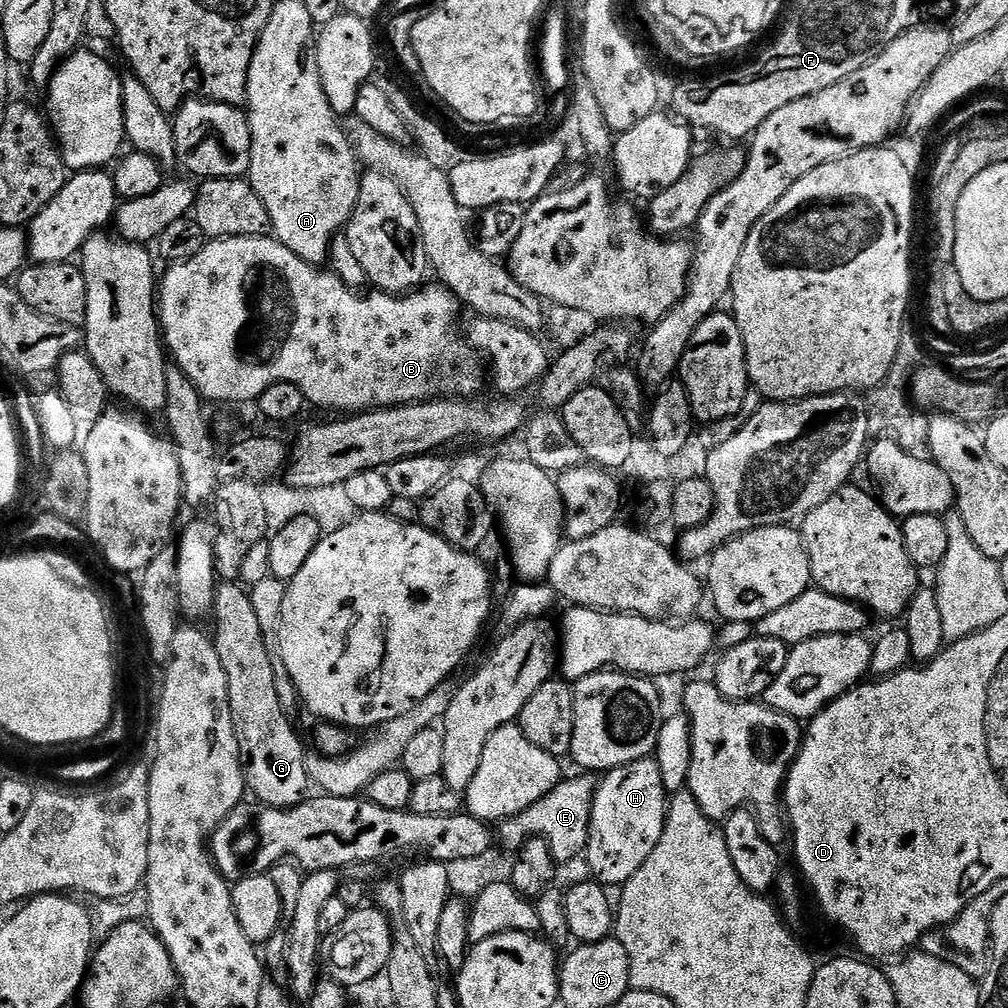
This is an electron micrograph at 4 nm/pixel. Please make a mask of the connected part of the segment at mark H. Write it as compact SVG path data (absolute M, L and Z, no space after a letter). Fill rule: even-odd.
M655 758L639 760L621 768L613 768L599 781L592 800L592 821L586 861L593 877L605 886L622 886L638 870L642 862L654 854L654 846L664 833L668 821L670 794L664 789L660 763Z

